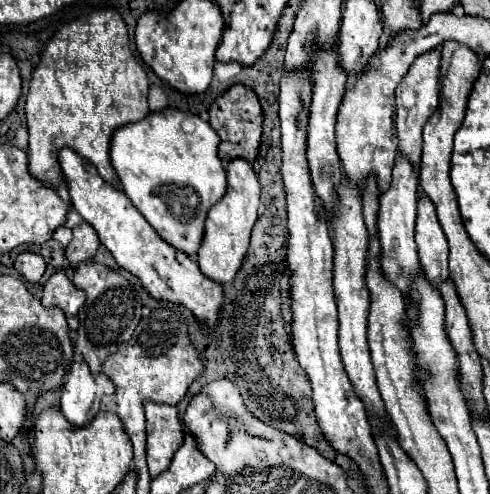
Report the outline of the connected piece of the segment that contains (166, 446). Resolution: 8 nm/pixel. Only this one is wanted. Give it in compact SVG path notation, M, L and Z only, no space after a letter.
M144 401L146 411L146 455L150 477L158 477L168 469L176 449L182 445L184 433L176 405Z

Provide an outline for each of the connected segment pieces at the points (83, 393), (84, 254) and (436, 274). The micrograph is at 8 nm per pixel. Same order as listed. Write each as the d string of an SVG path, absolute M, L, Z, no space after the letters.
M80 361L74 363L66 375L60 407L66 419L72 425L80 427L100 411L102 395L112 395L112 393L114 393L114 383L104 373L92 375L86 361Z
M82 221L80 225L76 225L72 229L74 239L70 241L70 245L66 247L66 259L70 261L72 267L76 267L82 261L90 261L100 245L100 239L94 231L94 227L86 221Z
M426 193L418 197L416 245L420 265L432 285L440 285L444 279L448 279L448 241L438 223L436 209Z

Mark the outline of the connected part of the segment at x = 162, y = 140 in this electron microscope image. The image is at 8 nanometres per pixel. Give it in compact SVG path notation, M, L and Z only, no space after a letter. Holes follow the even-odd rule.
M164 109L148 113L142 121L122 125L110 139L110 163L122 191L156 229L156 233L194 257L204 237L208 209L226 191L226 171L218 159L218 133L192 113ZM184 124L190 125L185 129Z

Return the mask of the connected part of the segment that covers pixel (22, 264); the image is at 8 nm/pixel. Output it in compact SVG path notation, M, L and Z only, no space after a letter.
M24 251L24 253L18 253L18 257L14 261L14 267L30 283L38 283L40 277L42 277L42 273L44 273L44 269L46 269L46 261L44 261L44 257L40 257L36 253Z

